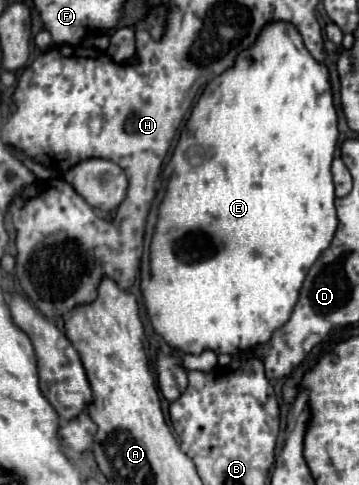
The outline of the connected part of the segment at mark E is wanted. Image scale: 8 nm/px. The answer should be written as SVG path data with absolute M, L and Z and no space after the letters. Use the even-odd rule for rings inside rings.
M272 21L266 27L262 27L256 41L240 51L236 55L236 61L230 69L214 77L206 89L202 91L198 103L194 105L190 119L186 123L188 129L194 129L194 137L182 137L178 141L176 151L176 177L168 177L166 195L160 203L158 213L158 225L150 243L150 279L142 281L142 295L146 301L146 311L150 315L150 323L154 331L174 349L182 353L202 353L204 349L210 349L214 353L240 353L248 351L254 345L270 341L272 333L282 327L290 313L292 305L296 305L296 297L300 291L300 285L308 273L308 269L314 265L316 257L330 245L334 231L338 227L336 209L334 209L334 183L332 183L332 159L338 143L338 113L332 99L332 85L328 77L328 67L320 61L316 61L310 51L304 47L300 31L286 21ZM194 149L204 149L204 161L198 165L190 163L194 157Z

